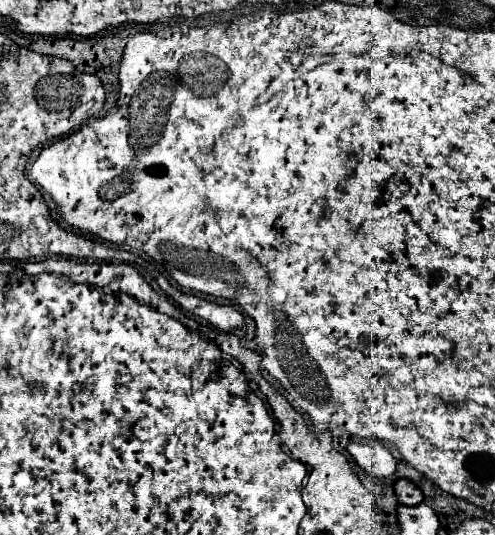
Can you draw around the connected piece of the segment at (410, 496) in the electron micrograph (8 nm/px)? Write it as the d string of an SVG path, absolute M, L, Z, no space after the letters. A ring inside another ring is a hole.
M398 479L394 483L394 491L396 491L398 503L402 503L402 505L420 505L422 503L422 491L408 479Z

